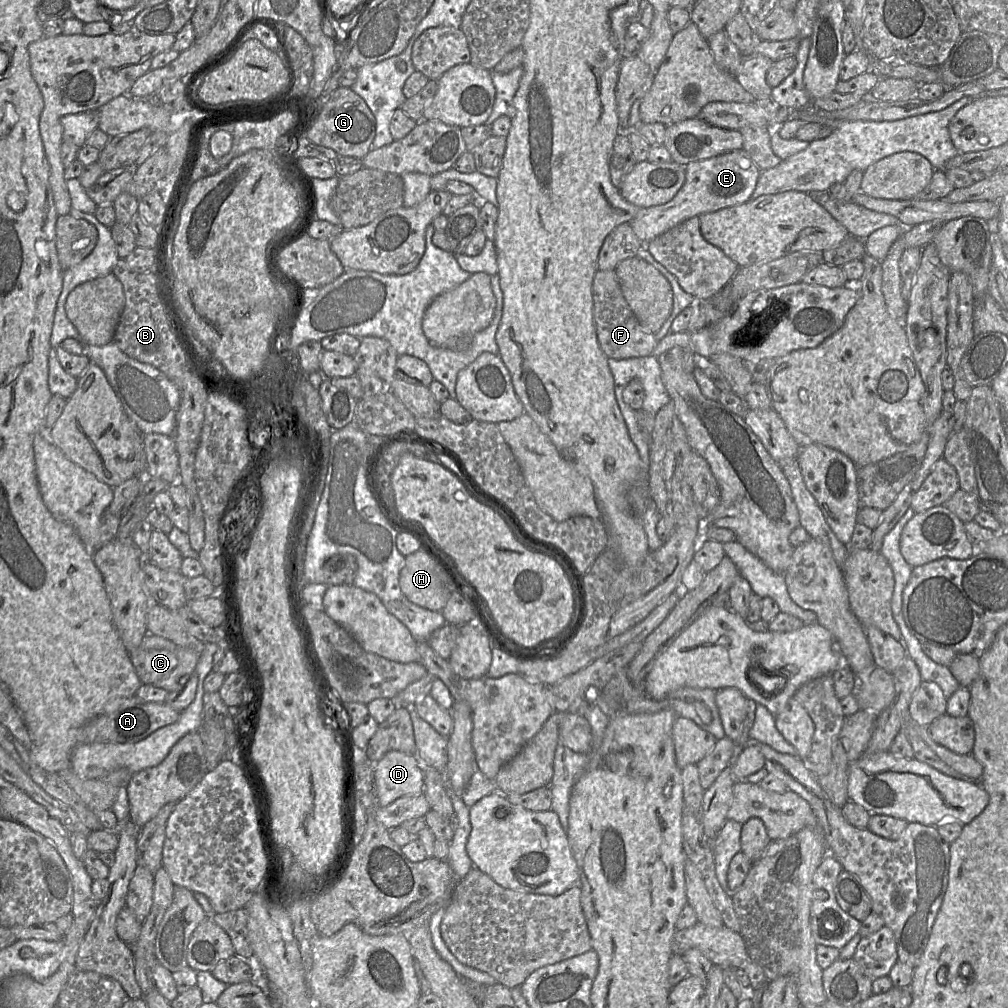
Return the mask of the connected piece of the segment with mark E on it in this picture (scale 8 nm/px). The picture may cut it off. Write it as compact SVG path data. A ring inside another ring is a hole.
M742 148L691 162L685 165L685 170L685 183L671 201L658 206L641 208L628 222L645 245L690 218L750 200L761 171Z

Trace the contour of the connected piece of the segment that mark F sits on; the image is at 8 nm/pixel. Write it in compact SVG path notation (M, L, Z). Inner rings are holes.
M598 270L593 279L593 317L600 348L608 358L625 359L652 354L658 340L638 322L625 300L614 270Z

